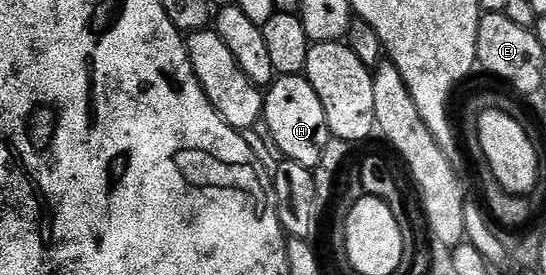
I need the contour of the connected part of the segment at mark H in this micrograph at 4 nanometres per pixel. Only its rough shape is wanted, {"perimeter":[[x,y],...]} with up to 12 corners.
{"perimeter":[[307,76],[272,81],[262,123],[281,157],[315,170],[330,139]]}

